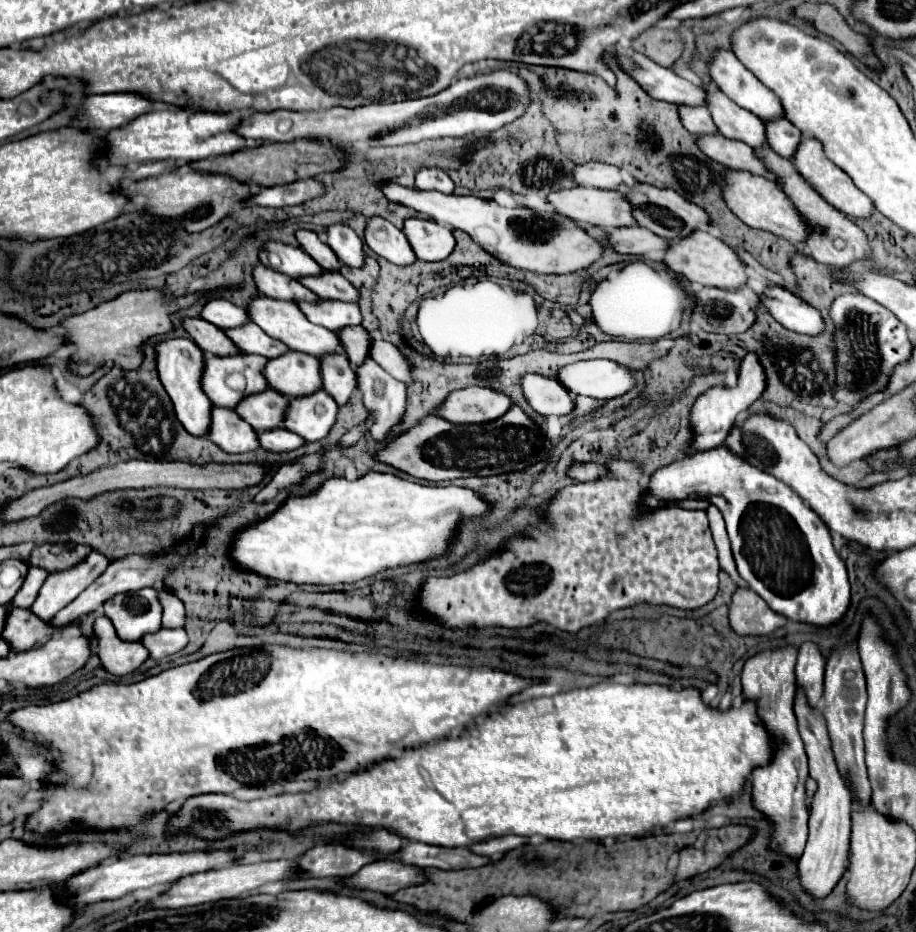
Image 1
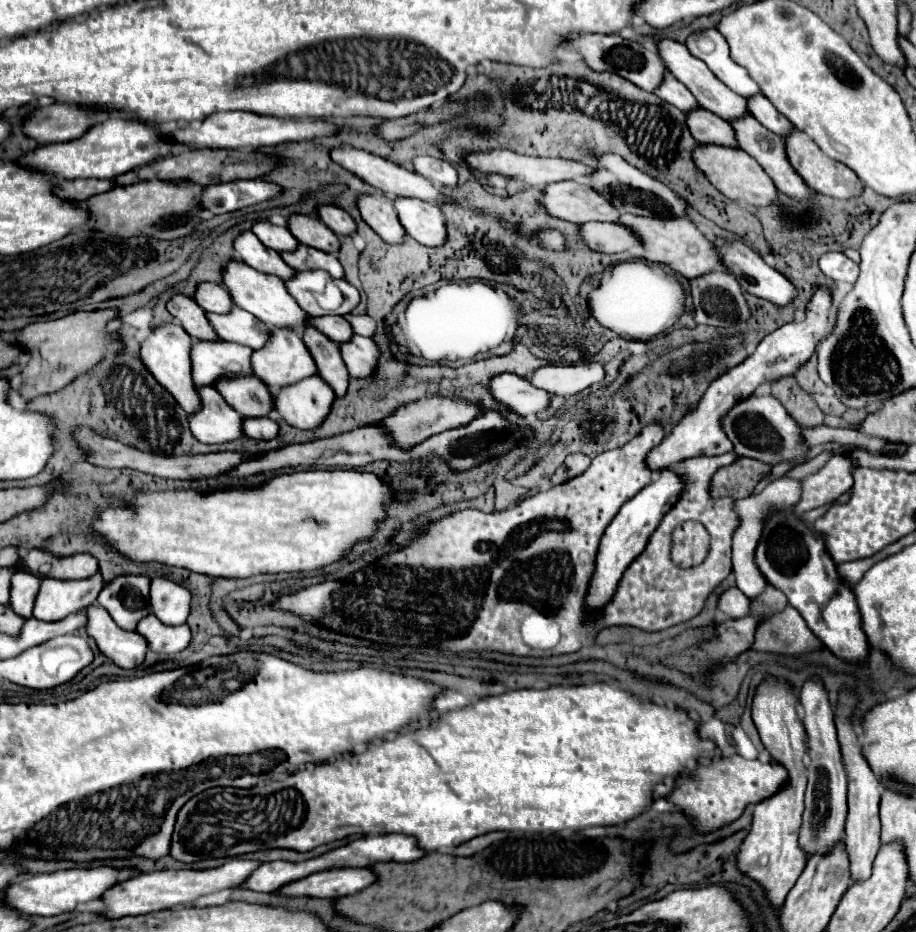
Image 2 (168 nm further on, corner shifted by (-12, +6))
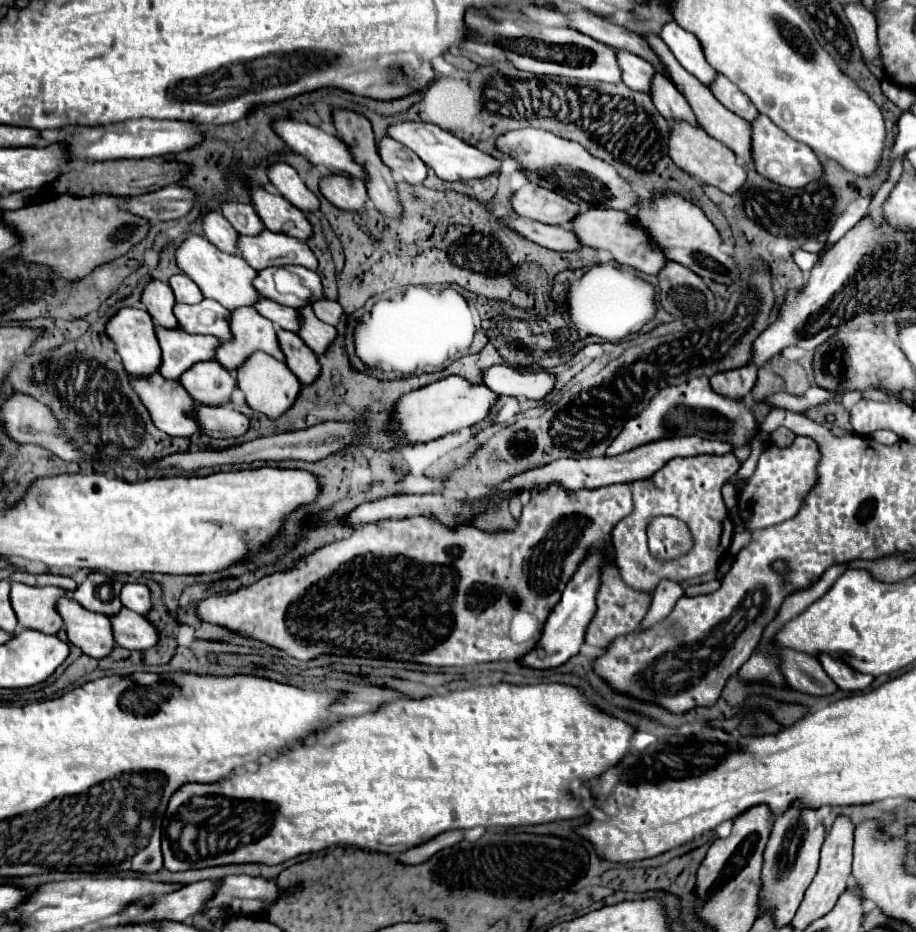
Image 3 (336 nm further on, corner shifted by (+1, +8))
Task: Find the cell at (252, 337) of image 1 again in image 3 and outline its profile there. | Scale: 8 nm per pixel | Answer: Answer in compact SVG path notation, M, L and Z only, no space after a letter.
M203 300L193 306L177 304L173 312L179 320L179 328L183 328L189 334L211 334L223 342L231 340L231 334L229 334L231 312L227 312L215 300Z

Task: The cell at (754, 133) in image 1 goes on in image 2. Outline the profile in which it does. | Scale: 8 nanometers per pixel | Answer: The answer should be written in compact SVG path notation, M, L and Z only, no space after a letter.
M662 38L662 40L658 40L656 50L658 50L658 54L662 56L664 66L692 92L692 96L696 96L696 102L698 102L702 108L706 108L706 110L718 114L718 116L724 118L724 120L734 120L734 118L740 118L742 114L748 112L748 110L746 110L746 98L734 94L732 90L728 90L728 86L724 86L720 80L716 80L716 76L714 76L712 72L708 72L708 66L706 66L704 62L696 60L696 58L688 52L688 48L686 48L684 44L680 44L680 42L676 42L676 40L670 40L670 38Z

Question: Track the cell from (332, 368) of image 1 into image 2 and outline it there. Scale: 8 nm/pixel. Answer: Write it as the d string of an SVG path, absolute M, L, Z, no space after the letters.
M306 328L302 332L302 340L304 340L312 360L316 362L318 376L334 390L334 394L338 398L344 396L350 376L348 376L348 370L340 358L338 344L328 340L322 332L318 332L314 328Z

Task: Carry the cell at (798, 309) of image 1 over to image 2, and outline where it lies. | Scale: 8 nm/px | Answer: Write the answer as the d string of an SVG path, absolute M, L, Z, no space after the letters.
M722 240L724 244L718 244L716 250L720 252L722 266L730 276L736 276L738 284L744 288L744 292L750 292L752 296L766 298L778 306L786 306L796 298L796 288L792 286L790 280L786 280L780 272L776 272L772 266L768 266L750 246L738 240Z

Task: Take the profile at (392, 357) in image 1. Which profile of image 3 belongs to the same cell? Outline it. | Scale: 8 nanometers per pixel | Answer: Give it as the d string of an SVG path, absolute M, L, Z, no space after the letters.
M319 300L319 302L313 302L313 312L319 320L331 324L331 326L337 326L341 316L343 316L343 308L339 302L331 302L331 300Z

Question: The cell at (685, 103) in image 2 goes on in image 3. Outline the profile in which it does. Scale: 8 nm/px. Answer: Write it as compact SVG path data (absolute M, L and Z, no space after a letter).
M619 50L619 66L623 70L623 82L635 92L651 92L651 82L655 76L655 68L651 64L631 52Z

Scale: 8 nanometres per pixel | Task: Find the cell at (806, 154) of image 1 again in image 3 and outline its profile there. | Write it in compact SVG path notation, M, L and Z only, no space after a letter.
M759 116L751 126L753 126L755 170L759 174L763 174L771 182L783 184L787 188L805 188L807 184L823 178L823 164L809 146L805 146L801 142L793 142L793 138L789 138L767 116Z

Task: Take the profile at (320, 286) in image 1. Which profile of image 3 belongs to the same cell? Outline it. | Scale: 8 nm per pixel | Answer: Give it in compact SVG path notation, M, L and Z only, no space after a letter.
M263 230L259 236L241 236L239 250L243 250L241 256L255 270L289 264L301 264L309 270L317 270L319 266L313 250L305 242L269 230Z

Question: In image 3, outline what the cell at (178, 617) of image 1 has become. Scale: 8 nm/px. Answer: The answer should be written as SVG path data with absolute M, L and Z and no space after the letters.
M127 582L121 590L121 602L125 608L137 612L137 614L149 614L151 608L153 608L153 602L151 602L151 590L149 586L141 584L141 582Z

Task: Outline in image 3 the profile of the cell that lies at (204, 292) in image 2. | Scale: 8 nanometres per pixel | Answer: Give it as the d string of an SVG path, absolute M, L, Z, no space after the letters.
M177 274L169 278L169 284L175 292L175 300L183 302L183 304L197 304L203 300L203 294L199 290L199 286L185 274Z

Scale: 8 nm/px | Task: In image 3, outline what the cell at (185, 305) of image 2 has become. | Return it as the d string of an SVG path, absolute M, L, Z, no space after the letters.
M159 280L149 282L143 290L141 302L145 304L147 312L151 314L157 326L179 328L179 322L175 320L175 314L173 314L173 306L175 306L173 290L167 282L159 282Z

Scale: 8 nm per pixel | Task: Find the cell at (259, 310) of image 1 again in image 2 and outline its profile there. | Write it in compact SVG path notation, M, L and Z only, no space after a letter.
M232 260L222 270L222 284L228 290L232 302L240 306L242 310L254 314L270 328L306 328L308 326L308 314L292 300L292 296L286 292L284 282L278 276L268 276L264 272L256 272L252 266Z

